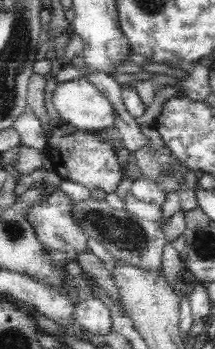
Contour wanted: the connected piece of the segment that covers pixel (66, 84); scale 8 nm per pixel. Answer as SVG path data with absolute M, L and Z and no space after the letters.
M83 77L61 82L53 93L53 104L64 121L78 130L95 132L115 124L112 103Z

